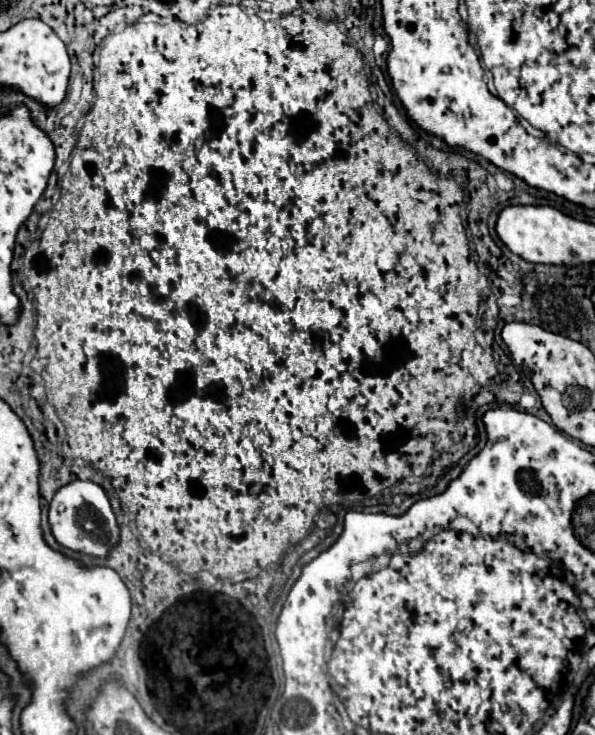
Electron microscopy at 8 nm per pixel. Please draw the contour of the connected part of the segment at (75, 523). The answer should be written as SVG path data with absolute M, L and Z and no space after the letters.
M73 480L67 486L59 488L49 504L49 524L55 540L75 552L107 556L107 552L119 542L119 526L111 510L109 498L95 482Z

